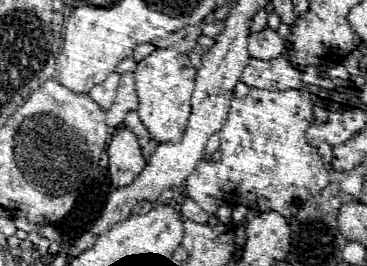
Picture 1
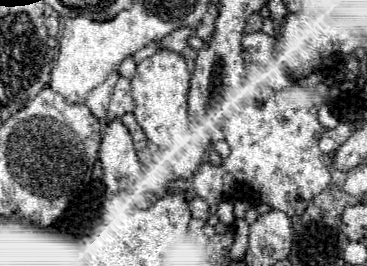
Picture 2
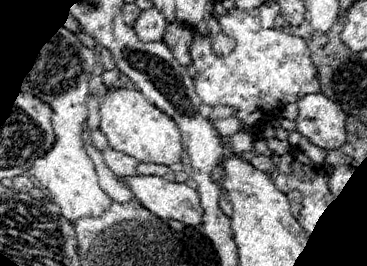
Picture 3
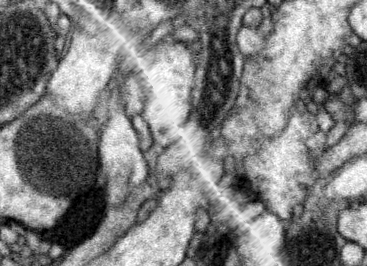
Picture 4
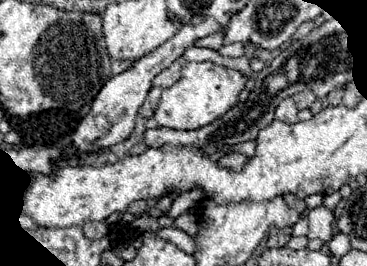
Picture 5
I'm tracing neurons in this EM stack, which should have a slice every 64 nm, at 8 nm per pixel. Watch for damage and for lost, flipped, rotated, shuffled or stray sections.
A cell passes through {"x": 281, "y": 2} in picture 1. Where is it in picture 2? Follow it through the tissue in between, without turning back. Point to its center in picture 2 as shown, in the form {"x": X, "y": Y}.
{"x": 277, "y": 7}

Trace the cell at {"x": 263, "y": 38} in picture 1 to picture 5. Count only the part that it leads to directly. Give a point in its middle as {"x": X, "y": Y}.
{"x": 286, "y": 113}

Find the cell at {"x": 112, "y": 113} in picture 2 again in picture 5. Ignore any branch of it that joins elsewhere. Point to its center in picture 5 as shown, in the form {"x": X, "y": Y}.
{"x": 168, "y": 76}

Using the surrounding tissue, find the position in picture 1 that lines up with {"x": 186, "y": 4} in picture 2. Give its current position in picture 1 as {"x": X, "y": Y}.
{"x": 188, "y": 1}

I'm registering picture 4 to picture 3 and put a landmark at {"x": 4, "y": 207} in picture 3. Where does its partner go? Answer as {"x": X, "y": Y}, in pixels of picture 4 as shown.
{"x": 31, "y": 22}

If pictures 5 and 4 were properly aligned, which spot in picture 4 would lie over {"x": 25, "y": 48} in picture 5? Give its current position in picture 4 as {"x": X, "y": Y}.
{"x": 15, "y": 175}

